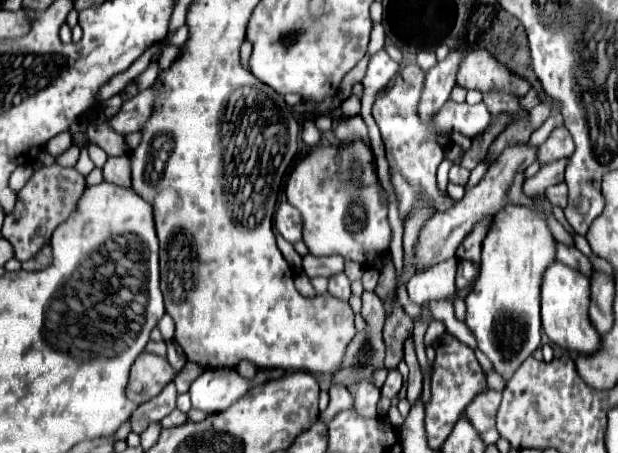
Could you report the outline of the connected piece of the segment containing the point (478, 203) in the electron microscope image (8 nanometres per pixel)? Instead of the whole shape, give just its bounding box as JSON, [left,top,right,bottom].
[414,142,538,274]

